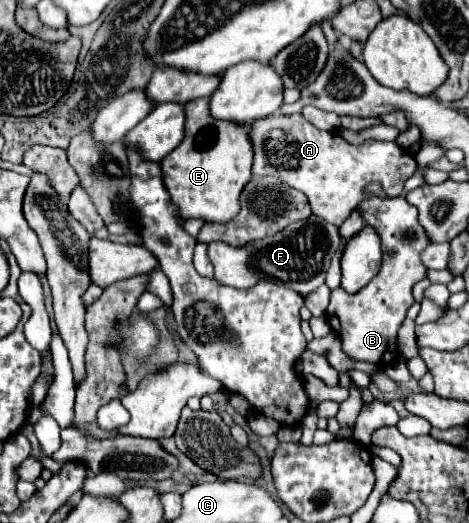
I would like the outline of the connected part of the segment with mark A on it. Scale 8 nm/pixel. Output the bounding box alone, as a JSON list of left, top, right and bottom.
[249,113,417,225]

